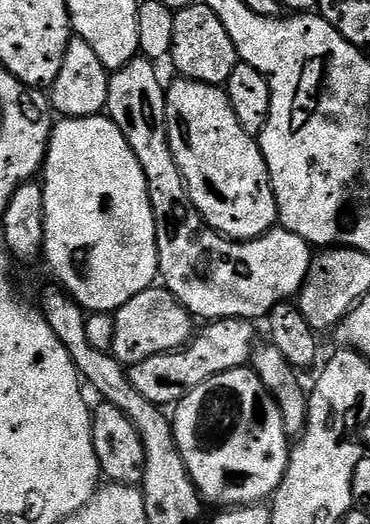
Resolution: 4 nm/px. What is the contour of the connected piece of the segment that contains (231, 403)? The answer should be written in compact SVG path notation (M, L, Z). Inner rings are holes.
M251 368L222 372L198 384L175 403L170 417L178 452L209 507L260 504L282 484L290 439L282 428L278 404Z

